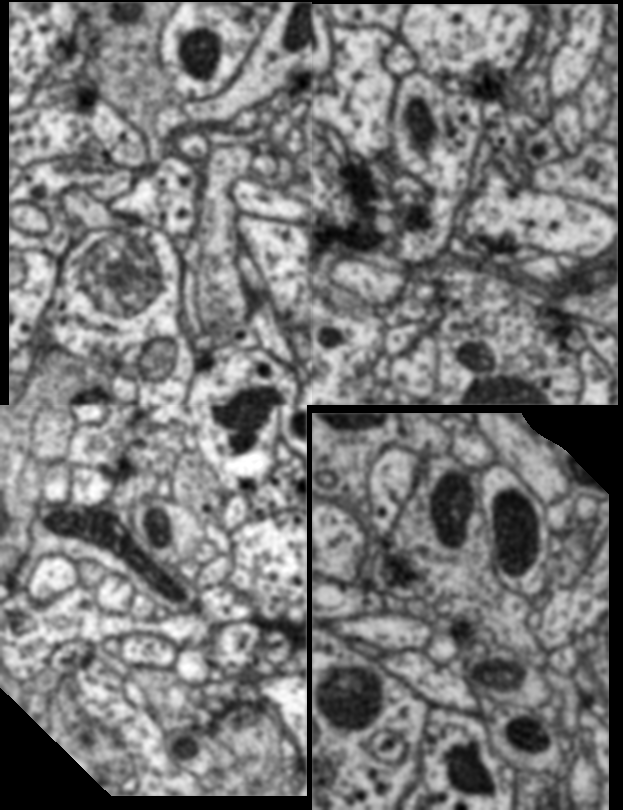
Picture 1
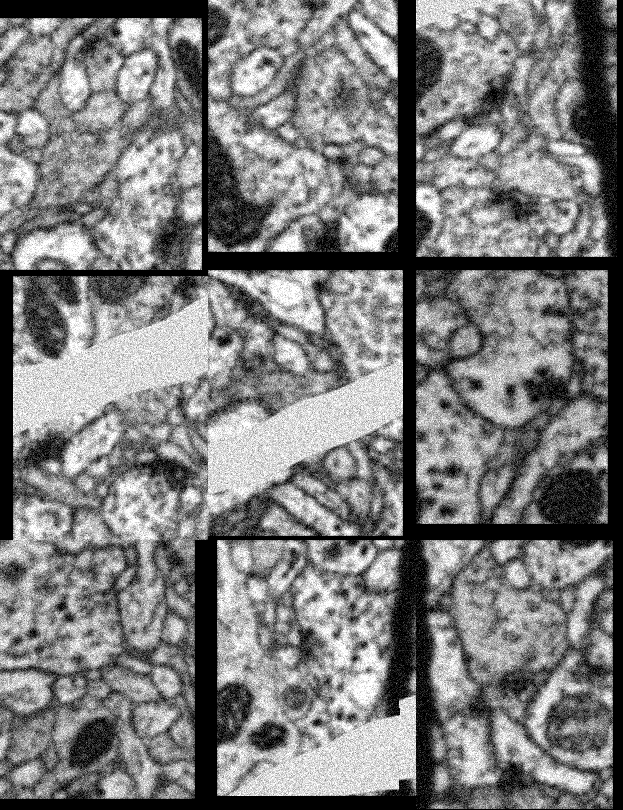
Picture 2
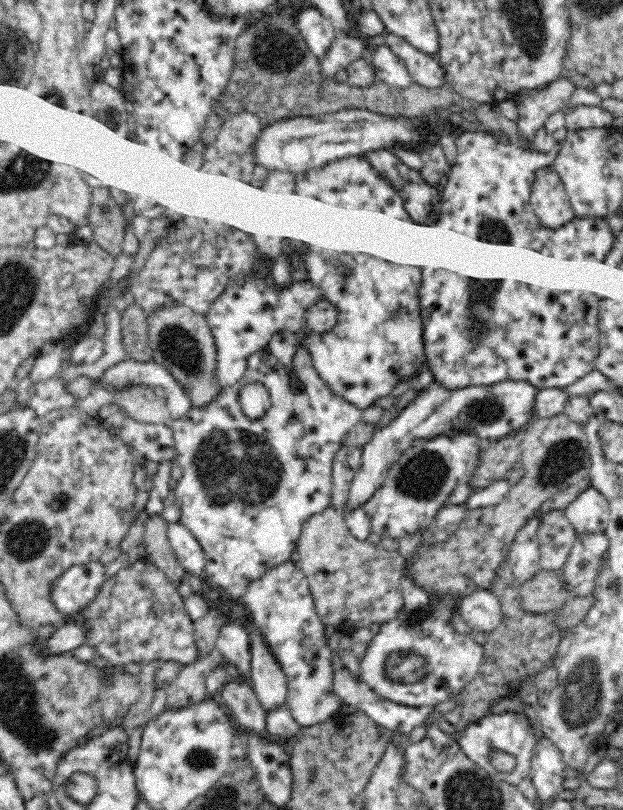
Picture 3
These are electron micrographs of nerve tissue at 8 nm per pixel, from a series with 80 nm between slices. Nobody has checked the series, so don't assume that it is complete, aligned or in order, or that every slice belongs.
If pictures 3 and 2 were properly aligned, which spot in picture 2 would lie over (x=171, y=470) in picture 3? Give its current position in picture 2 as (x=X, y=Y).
(x=579, y=245)

